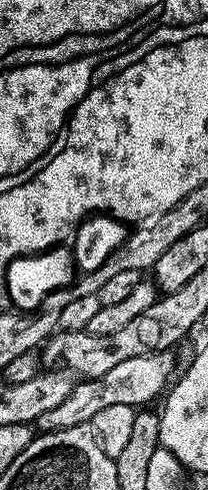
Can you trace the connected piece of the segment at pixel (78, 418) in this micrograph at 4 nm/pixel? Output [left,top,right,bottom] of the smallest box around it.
[34,351,173,433]

